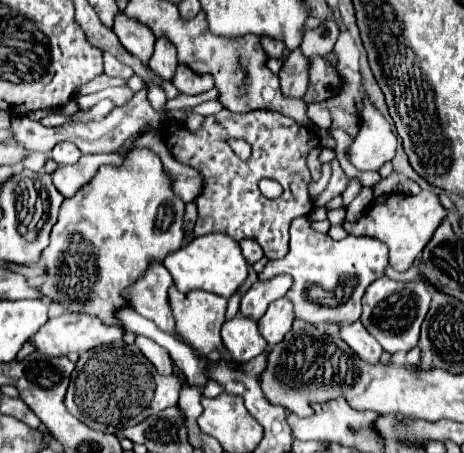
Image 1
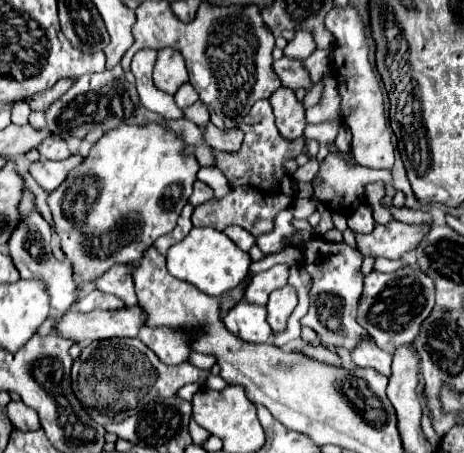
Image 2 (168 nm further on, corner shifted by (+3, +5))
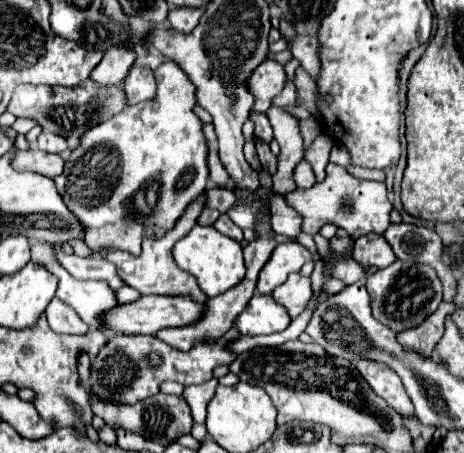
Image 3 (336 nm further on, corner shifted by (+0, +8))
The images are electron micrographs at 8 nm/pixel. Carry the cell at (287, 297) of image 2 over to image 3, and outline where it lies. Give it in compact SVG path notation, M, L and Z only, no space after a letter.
M291 274L283 286L275 288L273 298L287 310L291 318L297 318L311 298L311 280L303 278L301 274Z

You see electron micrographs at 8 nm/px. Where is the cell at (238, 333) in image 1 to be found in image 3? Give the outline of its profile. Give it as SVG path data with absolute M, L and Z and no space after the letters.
M255 294L247 308L237 316L235 326L241 334L247 336L261 336L261 334L273 334L287 328L291 318L283 310L281 304L273 300L273 296Z

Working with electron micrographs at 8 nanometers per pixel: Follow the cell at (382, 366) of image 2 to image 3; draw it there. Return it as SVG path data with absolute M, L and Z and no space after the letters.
M357 360L355 366L363 374L363 378L369 382L369 386L375 390L375 394L385 398L391 408L395 408L405 418L411 418L415 414L413 404L403 388L399 376L395 376L395 372L391 372L391 368L387 368L385 364L379 364L375 360Z

